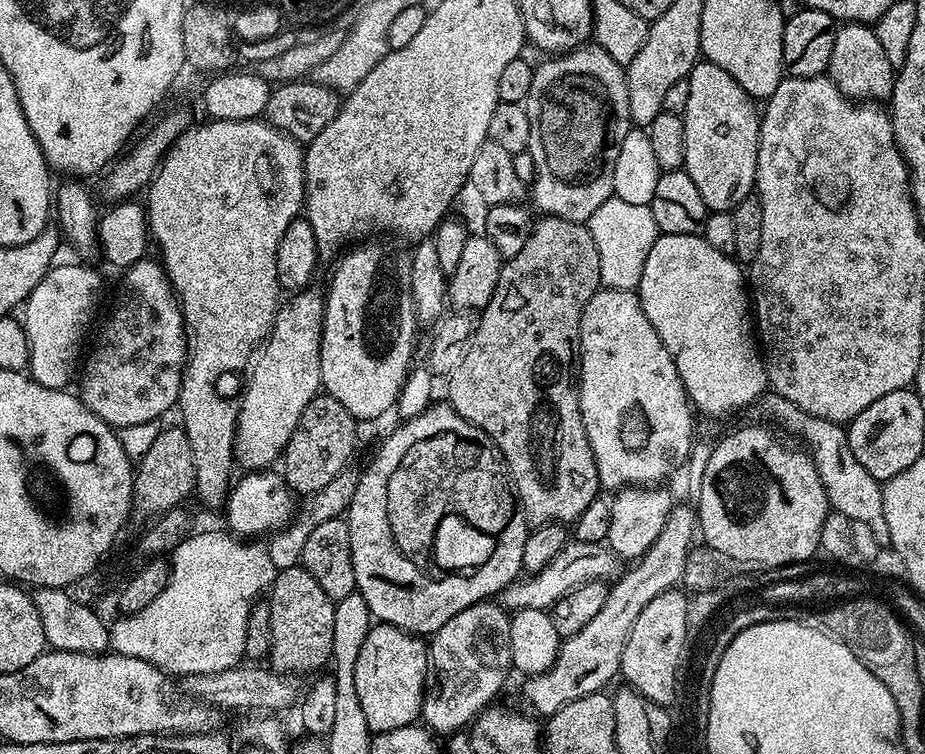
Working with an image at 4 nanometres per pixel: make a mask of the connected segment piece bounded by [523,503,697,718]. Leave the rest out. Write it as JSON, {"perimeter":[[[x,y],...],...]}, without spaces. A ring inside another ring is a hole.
{"perimeter":[[[677,503],[670,510],[670,518],[666,518],[666,526],[662,534],[658,534],[654,546],[646,550],[635,566],[629,567],[632,569],[624,577],[621,575],[609,587],[606,606],[602,606],[602,611],[590,621],[590,626],[582,626],[578,634],[567,637],[561,643],[558,658],[550,670],[523,681],[524,700],[533,708],[531,711],[537,717],[553,716],[562,710],[562,706],[607,689],[607,684],[617,679],[622,650],[626,650],[626,642],[630,638],[630,630],[634,630],[634,622],[638,622],[638,614],[642,614],[642,610],[646,610],[646,606],[650,606],[658,594],[673,591],[683,581],[686,556],[693,549],[693,537],[696,535],[696,508],[691,503]]]}

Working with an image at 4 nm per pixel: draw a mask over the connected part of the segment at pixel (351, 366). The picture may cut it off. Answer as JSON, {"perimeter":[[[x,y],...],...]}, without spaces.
{"perimeter":[[[372,238],[367,242],[360,242],[355,246],[349,247],[335,261],[334,267],[336,269],[332,272],[332,281],[329,282],[328,292],[326,291],[326,295],[324,296],[324,325],[322,326],[322,338],[320,339],[320,382],[323,391],[327,395],[334,397],[338,402],[342,402],[342,406],[346,406],[346,410],[350,410],[350,414],[357,422],[376,420],[379,416],[386,415],[391,408],[393,411],[397,407],[400,399],[400,391],[404,389],[404,382],[408,379],[408,373],[413,367],[412,351],[416,348],[416,328],[418,329],[418,321],[416,311],[414,310],[414,302],[412,301],[412,291],[410,290],[412,254],[407,247],[405,249],[395,248],[394,245],[383,244],[380,240],[383,239]]]}

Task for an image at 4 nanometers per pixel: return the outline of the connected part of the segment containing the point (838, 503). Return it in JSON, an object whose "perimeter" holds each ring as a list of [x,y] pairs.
{"perimeter":[[[775,394],[765,395],[762,404],[772,411],[772,416],[778,423],[784,424],[786,431],[800,432],[801,438],[805,440],[803,443],[822,478],[822,486],[828,495],[829,505],[835,511],[846,514],[846,518],[850,518],[855,523],[870,526],[879,545],[889,545],[890,532],[886,525],[886,514],[882,514],[884,490],[881,481],[866,474],[866,466],[862,466],[858,458],[854,458],[854,450],[850,450],[848,445],[847,431],[841,425],[830,422],[826,418],[818,418],[803,412],[798,406],[794,406],[794,402]]]}

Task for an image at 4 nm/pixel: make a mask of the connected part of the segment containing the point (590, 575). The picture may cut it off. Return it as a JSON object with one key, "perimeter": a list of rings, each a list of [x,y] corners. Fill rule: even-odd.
{"perimeter":[[[573,539],[562,550],[558,550],[558,554],[554,554],[554,558],[550,558],[550,562],[542,566],[542,570],[517,578],[506,585],[502,593],[502,603],[512,612],[523,608],[551,610],[566,594],[586,582],[611,581],[617,575],[616,564],[618,565],[618,557],[611,548],[604,544],[591,544]]]}

